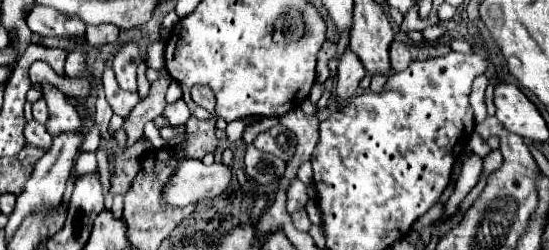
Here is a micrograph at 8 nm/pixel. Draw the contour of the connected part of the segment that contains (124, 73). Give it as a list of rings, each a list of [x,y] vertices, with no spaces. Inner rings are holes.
[[[127,43],[119,49],[119,53],[113,59],[113,71],[117,77],[117,83],[121,89],[137,93],[137,81],[135,81],[135,69],[143,61],[139,45]]]

